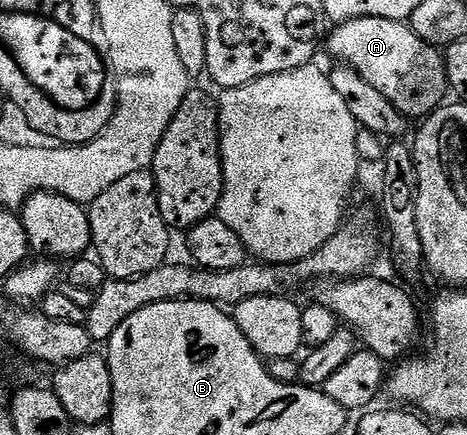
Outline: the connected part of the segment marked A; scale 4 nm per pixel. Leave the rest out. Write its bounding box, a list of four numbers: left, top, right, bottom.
[327,18,450,118]

